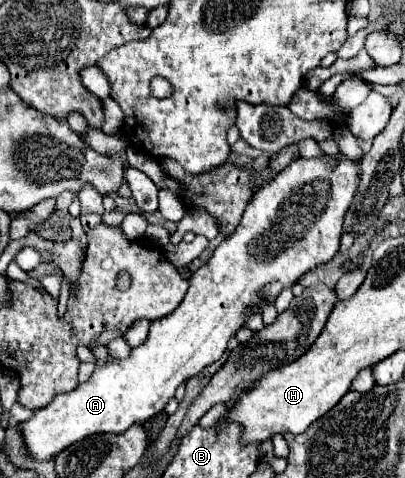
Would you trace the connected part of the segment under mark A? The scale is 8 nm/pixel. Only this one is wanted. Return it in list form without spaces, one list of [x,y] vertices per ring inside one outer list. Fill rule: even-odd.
[[[337,152],[333,156],[321,158],[299,158],[289,164],[281,174],[277,174],[271,182],[261,186],[261,190],[247,204],[243,218],[235,228],[235,234],[227,236],[225,242],[221,242],[213,252],[209,264],[193,274],[191,286],[177,310],[173,310],[165,318],[151,322],[147,342],[133,348],[127,358],[97,360],[95,372],[87,382],[79,384],[71,392],[57,394],[49,406],[37,410],[27,422],[21,424],[29,454],[35,460],[47,460],[91,434],[121,434],[131,424],[145,422],[161,412],[179,384],[199,374],[207,364],[221,358],[229,338],[243,326],[247,318],[247,308],[251,304],[259,306],[259,298],[263,294],[269,296],[269,300],[275,300],[283,288],[291,288],[299,276],[319,264],[329,262],[339,252],[339,242],[343,234],[341,226],[357,194],[359,174],[361,162],[351,160],[343,152]]]

